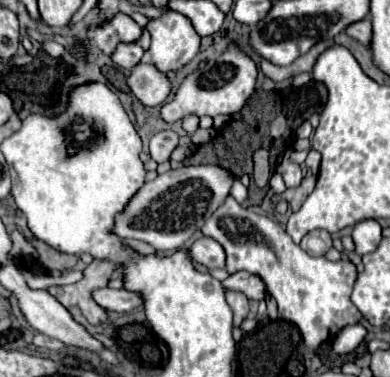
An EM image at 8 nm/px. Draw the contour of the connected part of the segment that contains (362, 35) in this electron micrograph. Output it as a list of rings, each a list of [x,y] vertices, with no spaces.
[[[366,16],[364,20],[358,20],[358,22],[352,22],[348,28],[346,28],[346,34],[360,40],[362,44],[370,44],[370,36],[372,36],[372,26],[370,26],[370,16]]]

